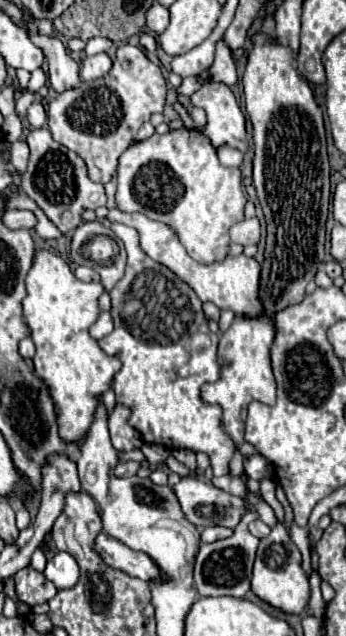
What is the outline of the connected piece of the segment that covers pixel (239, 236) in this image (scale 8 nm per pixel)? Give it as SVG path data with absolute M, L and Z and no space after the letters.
M244 219L242 223L236 223L230 229L230 237L234 243L240 245L256 245L260 241L260 221L254 219Z

